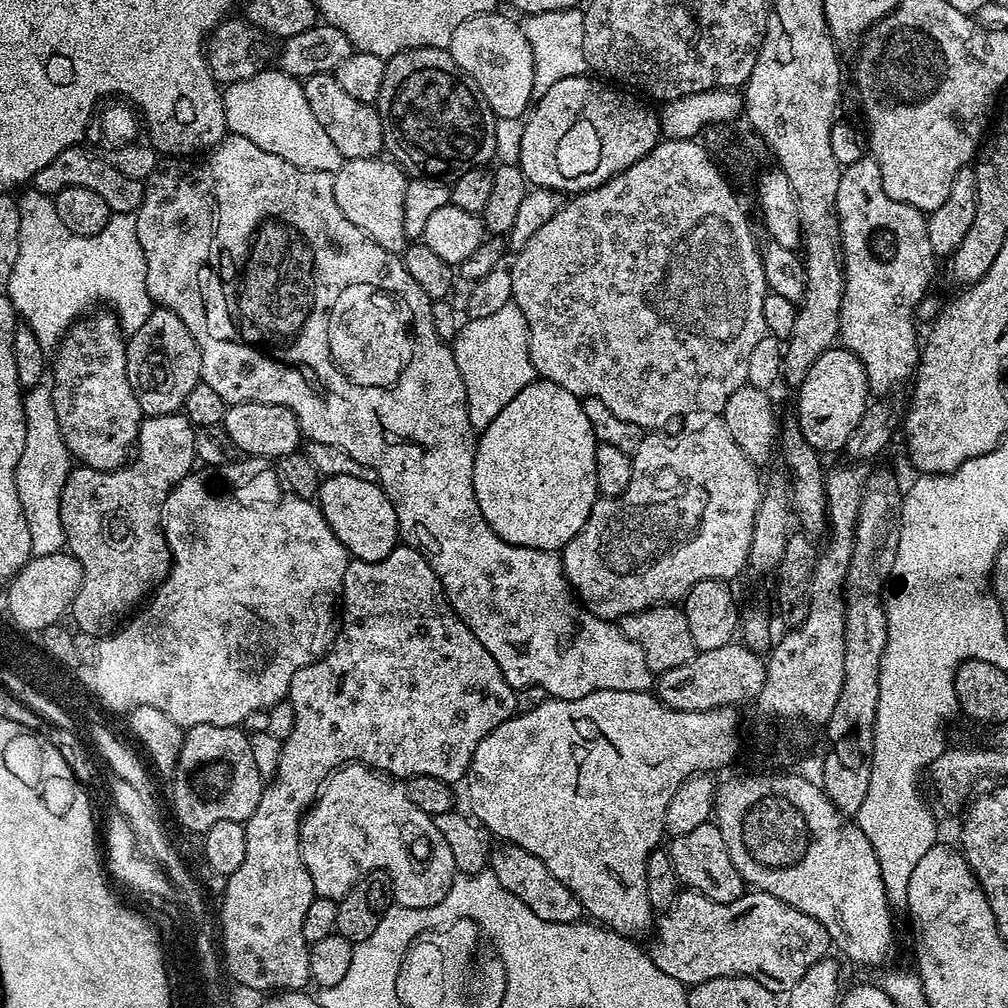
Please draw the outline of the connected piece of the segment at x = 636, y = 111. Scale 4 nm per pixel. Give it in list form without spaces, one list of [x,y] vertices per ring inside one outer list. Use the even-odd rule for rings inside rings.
[[[588,74],[564,78],[541,93],[523,123],[519,150],[518,163],[529,185],[561,194],[588,192],[645,157],[662,138],[659,115],[654,108],[648,108],[643,99],[630,96],[633,95],[625,89]]]

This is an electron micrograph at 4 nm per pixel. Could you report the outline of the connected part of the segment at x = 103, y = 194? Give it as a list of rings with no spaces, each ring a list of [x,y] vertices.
[[[84,146],[67,148],[38,173],[34,181],[34,188],[45,196],[55,197],[57,192],[67,188],[85,188],[94,190],[102,202],[106,202],[109,213],[112,214],[135,214],[144,200],[144,184],[134,178],[126,178],[115,166],[108,163],[103,155],[95,156],[87,152]]]

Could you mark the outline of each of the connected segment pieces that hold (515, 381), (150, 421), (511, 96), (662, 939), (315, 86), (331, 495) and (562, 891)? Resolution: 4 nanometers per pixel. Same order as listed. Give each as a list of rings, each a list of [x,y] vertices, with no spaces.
[[[514,302],[486,318],[468,318],[465,321],[459,325],[450,347],[466,386],[470,426],[479,434],[537,379],[537,374],[528,349],[528,323]]]
[[[180,412],[149,416],[140,421],[140,437],[136,439],[135,453],[127,464],[112,472],[76,466],[68,473],[66,486],[62,490],[61,518],[67,551],[78,558],[82,566],[82,586],[72,600],[70,609],[70,617],[79,631],[99,638],[111,633],[141,601],[151,597],[168,577],[168,571],[172,568],[172,551],[162,527],[164,500],[172,487],[182,482],[182,478],[189,476],[197,467],[196,431],[187,416]]]
[[[494,11],[466,18],[466,22],[454,30],[454,38],[446,51],[467,76],[474,78],[492,113],[501,120],[520,120],[529,111],[536,92],[534,54],[530,42],[526,42],[523,27],[510,17],[500,15]]]
[[[684,890],[677,895],[666,914],[661,916],[664,917],[661,920],[659,917],[654,924],[656,937],[650,947],[652,961],[658,970],[662,970],[662,974],[670,974],[670,978],[678,978],[678,982],[686,986],[723,976],[751,976],[773,994],[787,994],[795,984],[802,982],[802,974],[806,974],[814,962],[825,959],[829,955],[828,948],[833,947],[831,935],[822,922],[774,898],[774,894],[759,890],[745,891],[743,896],[729,904],[714,902],[702,894]]]
[[[314,74],[303,81],[303,86],[306,102],[310,102],[310,111],[314,113],[314,118],[318,118],[322,130],[326,130],[330,142],[338,146],[345,160],[379,157],[385,151],[380,114],[373,105],[358,102],[358,98],[350,98],[350,94],[338,86],[332,74]]]
[[[325,476],[318,484],[318,503],[330,522],[330,530],[342,542],[349,557],[373,564],[398,546],[400,527],[394,506],[377,481],[360,477]]]
[[[504,842],[496,847],[490,852],[490,871],[506,890],[510,890],[510,894],[514,894],[514,898],[526,902],[526,906],[530,906],[530,910],[534,910],[538,918],[546,922],[574,924],[585,915],[575,894],[562,882],[558,882],[558,878],[554,878],[550,870],[546,870],[546,862],[542,862],[542,858],[522,850],[517,844]]]

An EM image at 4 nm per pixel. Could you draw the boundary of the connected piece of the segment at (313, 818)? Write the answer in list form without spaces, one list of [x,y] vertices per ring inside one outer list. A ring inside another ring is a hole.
[[[350,763],[342,768],[337,768],[327,780],[324,781],[319,796],[312,804],[312,807],[304,813],[303,820],[300,821],[300,853],[302,854],[302,862],[306,862],[306,870],[310,870],[310,882],[314,882],[314,890],[316,896],[325,896],[334,901],[340,901],[344,895],[355,886],[357,882],[365,879],[369,874],[383,874],[392,890],[393,901],[402,908],[429,908],[435,904],[440,904],[442,898],[446,898],[446,894],[450,890],[452,881],[458,875],[458,861],[456,855],[450,850],[450,846],[446,846],[446,838],[442,838],[442,834],[438,830],[435,819],[428,816],[422,810],[418,810],[418,806],[414,806],[414,802],[410,802],[410,794],[407,787],[399,779],[393,778],[387,772],[378,772],[375,768],[367,764]]]

